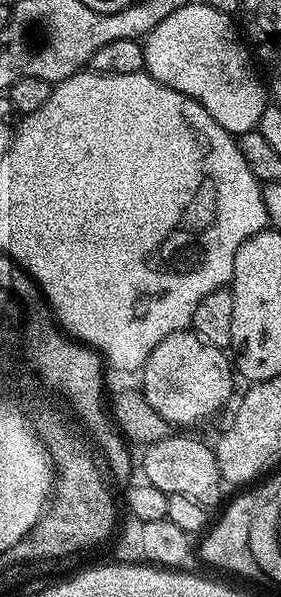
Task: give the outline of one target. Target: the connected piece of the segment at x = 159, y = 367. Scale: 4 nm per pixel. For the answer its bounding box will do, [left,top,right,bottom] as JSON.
[142,331,234,426]

